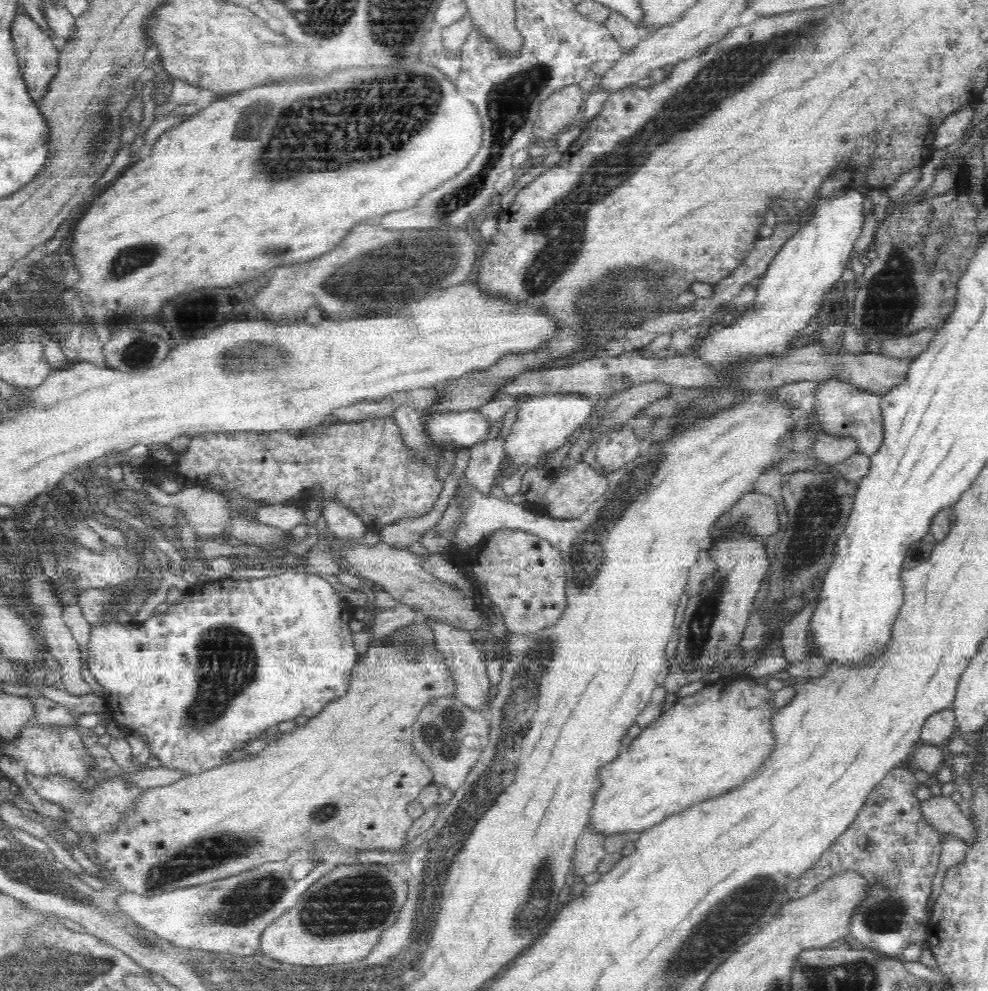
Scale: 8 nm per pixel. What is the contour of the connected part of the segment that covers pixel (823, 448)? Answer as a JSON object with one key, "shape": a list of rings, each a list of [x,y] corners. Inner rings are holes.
{"shape":[[[820,435],[812,450],[824,465],[833,470],[836,464],[844,462],[846,458],[856,454],[858,447],[856,447],[854,439]]]}

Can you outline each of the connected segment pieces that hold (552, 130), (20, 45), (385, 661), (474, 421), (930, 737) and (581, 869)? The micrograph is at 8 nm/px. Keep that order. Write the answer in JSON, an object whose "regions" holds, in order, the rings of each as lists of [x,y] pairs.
{"regions":[[[[578,84],[556,88],[542,101],[533,129],[535,140],[552,142],[554,138],[576,120],[587,95]]],[[[20,13],[18,18],[16,18],[11,32],[20,74],[22,79],[24,79],[24,85],[26,85],[26,91],[28,91],[30,99],[36,104],[48,92],[52,80],[58,74],[60,44],[54,39],[48,39],[42,28],[23,13]]],[[[369,646],[362,656],[359,656],[350,674],[348,690],[343,697],[332,701],[324,707],[324,710],[317,717],[311,718],[306,725],[298,726],[289,734],[279,735],[277,740],[272,740],[269,747],[251,759],[238,762],[226,763],[224,766],[216,767],[197,775],[184,777],[176,782],[168,783],[166,786],[146,789],[138,794],[132,804],[118,814],[118,822],[110,830],[100,830],[93,836],[94,858],[96,866],[102,866],[112,880],[116,880],[122,888],[122,892],[152,898],[162,893],[173,890],[198,886],[218,879],[228,878],[245,870],[254,868],[262,862],[276,861],[284,858],[294,848],[308,848],[310,842],[329,836],[342,846],[353,846],[360,850],[376,850],[376,852],[390,852],[398,854],[402,850],[408,850],[408,840],[404,840],[408,828],[412,824],[412,818],[404,818],[408,812],[406,804],[414,800],[420,791],[433,782],[433,772],[421,759],[413,745],[412,724],[416,720],[418,710],[436,696],[454,695],[454,683],[450,679],[450,671],[444,665],[440,653],[436,650],[433,653],[426,651],[423,655],[406,655],[404,651],[390,646]]],[[[476,409],[440,415],[429,422],[428,428],[435,440],[453,440],[468,447],[484,440],[490,434],[493,423]]],[[[951,708],[935,711],[926,718],[921,730],[921,740],[927,745],[943,747],[955,736],[955,716]]],[[[590,829],[581,833],[573,848],[572,866],[574,866],[574,876],[586,876],[586,874],[596,872],[600,860],[607,853],[604,848],[604,840],[604,837],[592,833]]]]}

